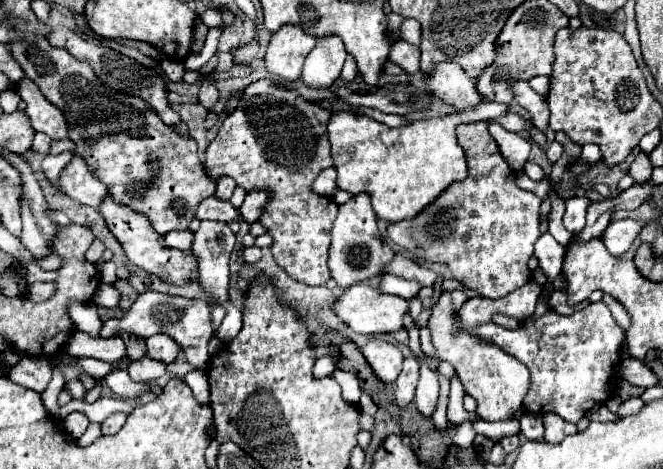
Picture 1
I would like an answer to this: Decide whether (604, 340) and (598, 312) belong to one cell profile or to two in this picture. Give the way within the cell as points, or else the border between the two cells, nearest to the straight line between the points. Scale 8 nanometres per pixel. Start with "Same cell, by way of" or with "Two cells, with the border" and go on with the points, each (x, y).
Same cell, by way of (606, 338)

